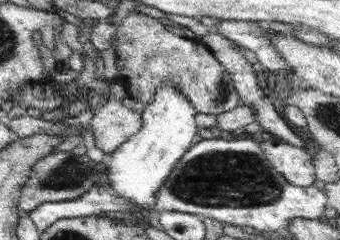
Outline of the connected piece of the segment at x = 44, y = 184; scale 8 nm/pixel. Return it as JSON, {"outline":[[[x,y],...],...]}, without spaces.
{"outline":[[[55,149],[42,157],[31,167],[29,179],[25,181],[19,193],[18,210],[29,214],[43,203],[59,203],[81,199],[90,189],[107,190],[112,187],[108,178],[107,162],[92,161],[87,154],[78,156],[71,152]]]}

